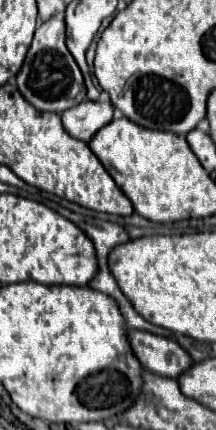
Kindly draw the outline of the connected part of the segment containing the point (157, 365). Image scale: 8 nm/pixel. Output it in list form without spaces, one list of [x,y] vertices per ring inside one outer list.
[[[127,331],[127,341],[141,367],[155,375],[177,379],[193,363],[187,351],[173,339],[149,331]]]

